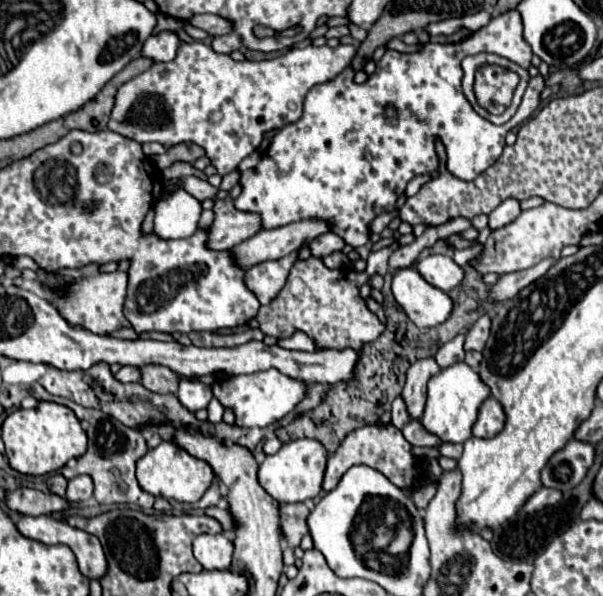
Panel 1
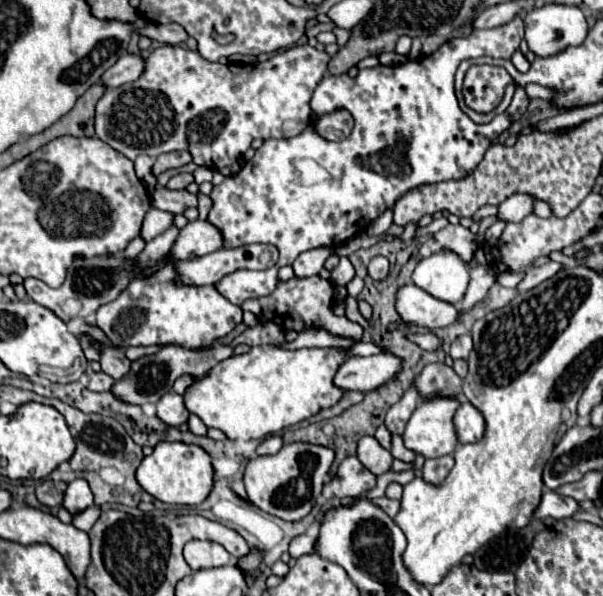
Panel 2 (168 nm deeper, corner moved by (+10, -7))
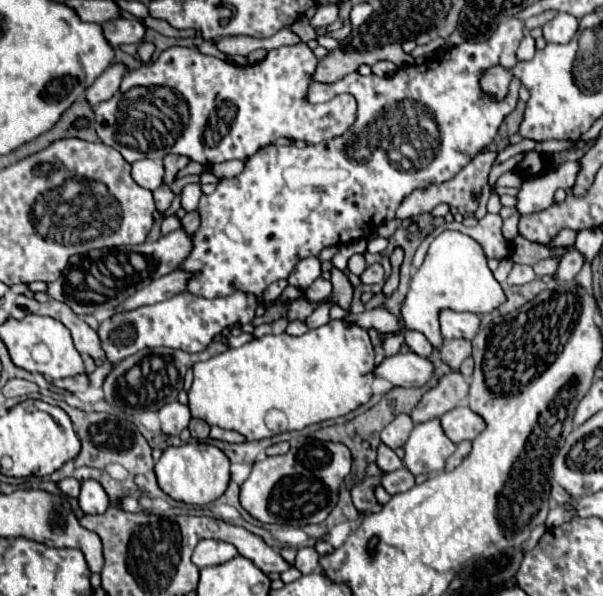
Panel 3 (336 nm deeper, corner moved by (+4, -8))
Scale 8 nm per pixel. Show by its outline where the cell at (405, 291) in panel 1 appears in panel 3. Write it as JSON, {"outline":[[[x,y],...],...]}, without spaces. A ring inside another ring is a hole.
{"outline":[[[443,309],[443,313],[439,313],[439,323],[443,339],[473,339],[479,329],[479,315]]]}

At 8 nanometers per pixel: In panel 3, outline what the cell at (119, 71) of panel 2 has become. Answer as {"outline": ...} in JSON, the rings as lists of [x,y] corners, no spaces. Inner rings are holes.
{"outline":[[[115,63],[111,65],[87,91],[85,97],[91,105],[97,105],[101,101],[107,101],[109,97],[115,95],[115,91],[121,85],[121,79],[127,75],[127,67],[123,63]]]}

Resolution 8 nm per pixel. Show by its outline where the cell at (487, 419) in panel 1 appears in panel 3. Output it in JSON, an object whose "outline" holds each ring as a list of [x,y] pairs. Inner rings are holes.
{"outline":[[[455,407],[449,413],[439,417],[441,427],[445,429],[447,437],[453,443],[461,443],[461,441],[473,441],[483,429],[485,429],[485,421],[483,417],[479,417],[475,411],[471,411],[469,407]]]}

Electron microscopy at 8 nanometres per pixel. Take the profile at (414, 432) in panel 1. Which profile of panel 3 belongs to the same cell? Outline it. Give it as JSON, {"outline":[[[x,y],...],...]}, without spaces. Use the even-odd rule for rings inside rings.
{"outline":[[[397,469],[397,471],[391,471],[387,473],[383,479],[381,479],[381,485],[385,487],[385,491],[389,495],[395,495],[395,493],[405,493],[407,489],[411,489],[415,485],[415,475],[409,471],[409,469]]]}

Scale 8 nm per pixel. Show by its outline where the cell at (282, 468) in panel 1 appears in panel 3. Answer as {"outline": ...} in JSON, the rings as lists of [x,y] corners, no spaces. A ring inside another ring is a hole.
{"outline":[[[305,439],[299,447],[277,457],[265,457],[253,465],[249,479],[241,485],[241,505],[261,523],[311,525],[321,523],[337,503],[343,479],[351,471],[351,453],[343,443]]]}

